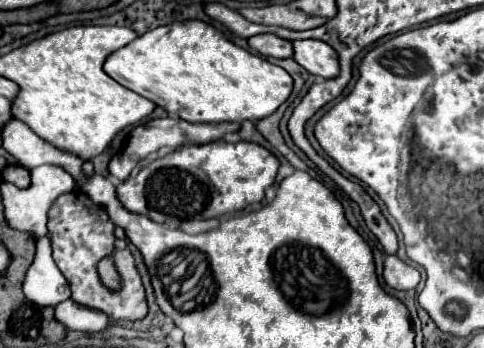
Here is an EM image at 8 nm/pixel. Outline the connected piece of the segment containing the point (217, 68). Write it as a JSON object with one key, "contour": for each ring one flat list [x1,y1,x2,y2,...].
{"contour":[[188,20,160,26,112,54,104,70,118,84,162,106,172,118,186,122,262,120,276,112,292,92,290,74,230,42,214,26]]}

